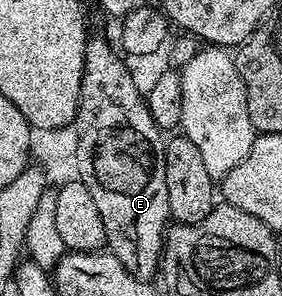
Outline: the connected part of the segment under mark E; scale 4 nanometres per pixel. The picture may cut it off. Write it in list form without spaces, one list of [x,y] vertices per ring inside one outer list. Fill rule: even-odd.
[[[92,36],[88,40],[79,106],[73,122],[77,139],[73,165],[79,168],[78,180],[89,187],[89,195],[93,195],[97,211],[101,211],[101,223],[105,223],[107,236],[106,248],[133,276],[151,279],[161,269],[163,243],[171,216],[169,191],[165,187],[165,137],[157,123],[153,123],[153,115],[149,115],[144,90],[139,90],[134,75],[122,60],[127,62],[117,52],[116,46],[111,46],[105,38]]]

